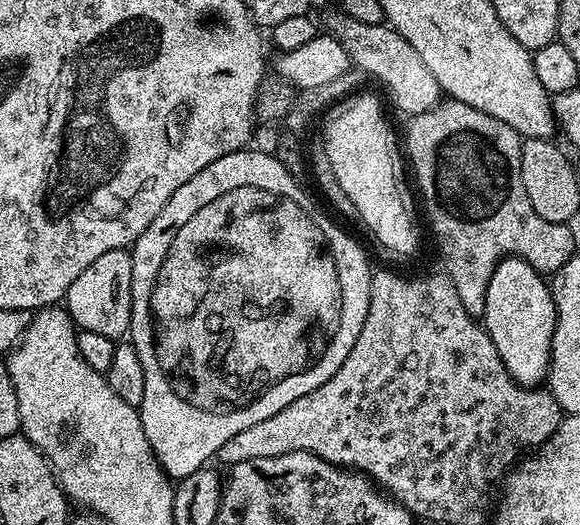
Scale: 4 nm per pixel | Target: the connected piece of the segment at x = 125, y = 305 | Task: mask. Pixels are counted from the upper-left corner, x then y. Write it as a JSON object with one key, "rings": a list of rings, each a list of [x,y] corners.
{"rings":[[[130,250],[104,252],[95,262],[88,264],[68,288],[64,309],[78,330],[100,332],[100,336],[118,340],[129,331],[132,316],[132,260]]]}

